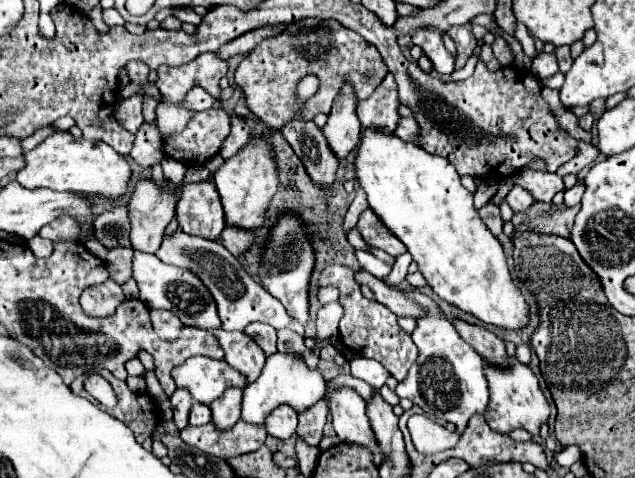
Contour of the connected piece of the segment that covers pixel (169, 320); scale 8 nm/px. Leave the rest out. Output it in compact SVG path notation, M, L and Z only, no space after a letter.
M152 310L150 312L150 318L152 318L152 326L156 330L156 334L164 340L174 340L178 334L180 334L180 320L174 312L168 312L168 310Z

